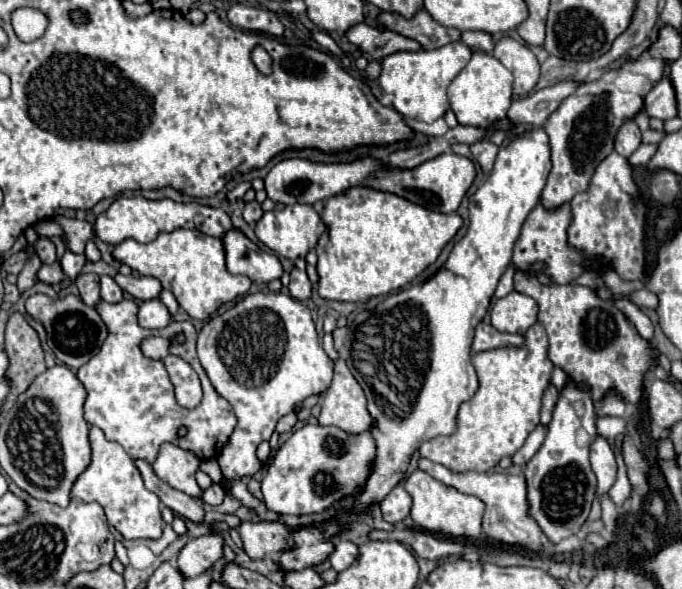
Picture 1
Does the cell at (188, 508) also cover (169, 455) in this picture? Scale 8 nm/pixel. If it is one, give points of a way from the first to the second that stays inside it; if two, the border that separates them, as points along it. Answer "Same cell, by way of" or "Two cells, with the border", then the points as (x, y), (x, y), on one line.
Two cells, with the border (152, 464), (154, 473), (164, 483), (194, 499), (201, 500)

